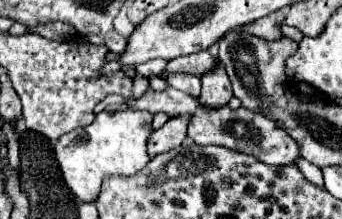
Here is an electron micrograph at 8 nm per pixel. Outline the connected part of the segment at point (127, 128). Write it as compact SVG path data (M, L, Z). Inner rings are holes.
M102 111L88 127L74 129L62 135L56 145L56 161L62 171L64 183L80 203L94 203L100 195L100 183L106 175L134 175L146 167L150 155L146 153L146 141L152 133L152 115L144 111Z

